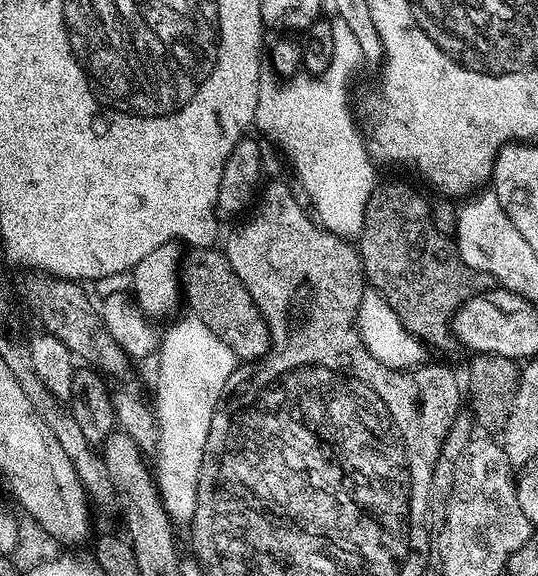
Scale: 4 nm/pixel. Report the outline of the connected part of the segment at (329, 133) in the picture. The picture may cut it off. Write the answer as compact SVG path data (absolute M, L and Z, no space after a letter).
M340 16L333 18L334 22L334 42L332 43L332 63L328 67L328 71L321 75L295 75L285 82L285 84L279 83L277 80L270 81L270 79L263 80L262 84L258 87L258 102L256 103L256 115L254 116L254 125L256 129L259 129L264 136L267 137L271 146L277 147L280 150L281 156L290 160L292 168L298 172L298 181L302 184L302 189L306 192L305 200L310 200L309 208L312 210L313 216L317 218L323 229L327 229L329 233L335 233L337 237L344 237L347 239L357 239L362 236L362 228L364 227L364 211L368 207L368 199L372 195L374 186L376 184L376 178L374 178L374 168L376 168L376 162L373 157L370 156L370 150L367 142L364 140L364 133L354 126L354 113L350 110L350 89L349 85L354 81L354 72L358 68L363 68L364 62L362 60L362 48L360 47L360 39L356 39L356 35L348 28L348 23L344 23L344 19Z

